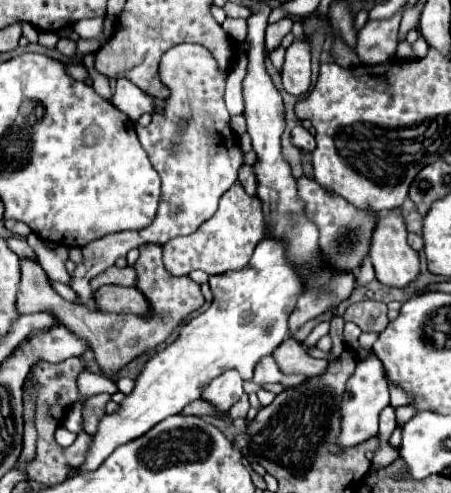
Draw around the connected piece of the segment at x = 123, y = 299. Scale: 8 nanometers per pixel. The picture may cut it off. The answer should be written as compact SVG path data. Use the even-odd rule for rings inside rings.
M102 285L96 291L96 309L110 313L150 315L149 301L142 295L142 291L136 287L122 287L122 285Z

